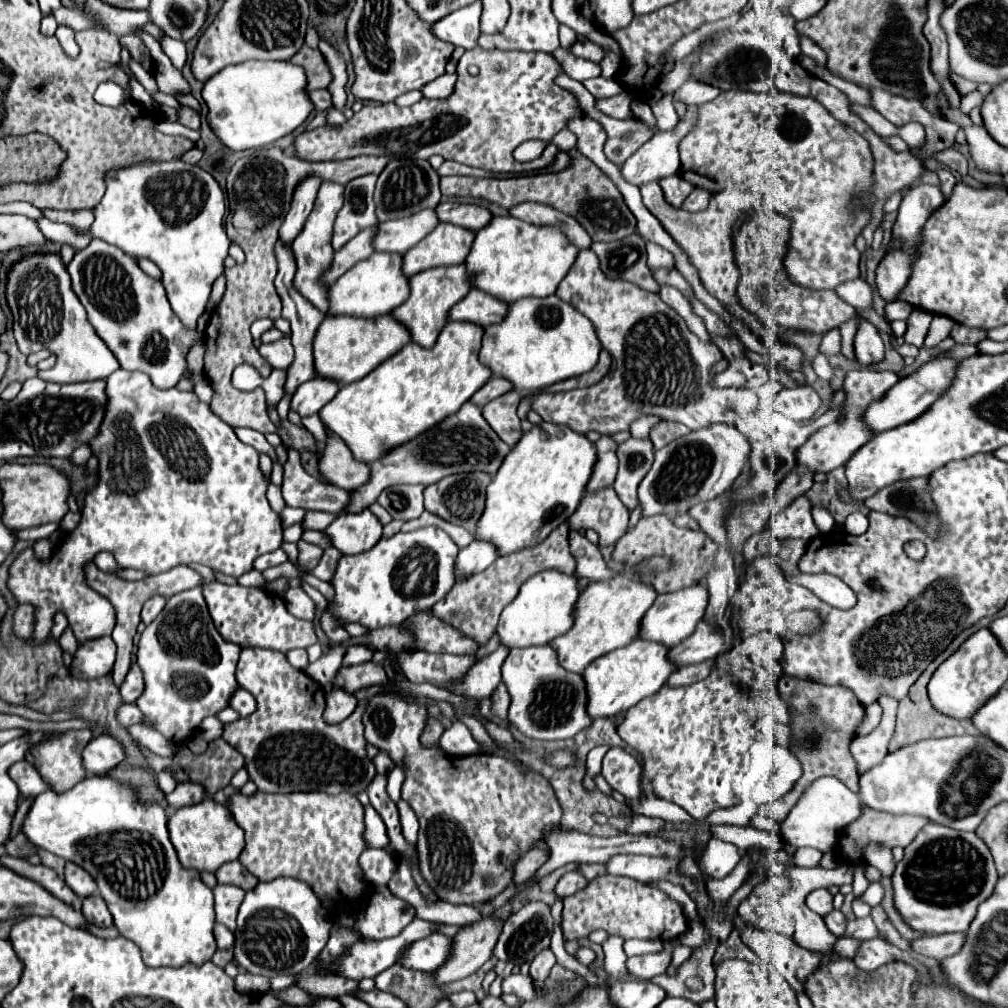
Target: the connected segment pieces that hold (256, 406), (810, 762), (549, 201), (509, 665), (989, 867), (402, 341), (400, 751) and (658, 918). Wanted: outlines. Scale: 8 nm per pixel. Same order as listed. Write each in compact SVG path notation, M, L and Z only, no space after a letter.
M277 146L259 148L257 152L243 156L233 164L233 168L227 174L227 198L231 212L227 216L227 236L231 242L239 244L245 252L245 262L241 266L233 266L225 270L227 276L227 288L219 302L219 306L211 314L211 322L205 330L205 376L211 384L213 398L211 398L211 410L225 420L229 426L247 426L257 432L279 432L283 442L287 446L295 446L297 450L309 448L315 450L315 440L309 430L293 426L291 422L281 422L281 428L277 428L265 408L265 392L263 388L255 388L253 392L243 392L231 386L231 372L239 364L253 366L263 378L269 376L271 364L267 364L257 348L251 342L249 326L259 318L279 318L281 316L281 298L275 292L273 280L277 274L277 262L273 254L273 246L279 238L279 226L289 212L291 196L299 180L307 174L317 174L323 180L347 184L353 178L365 176L365 174L381 174L383 168L389 164L387 156L355 156L349 160L339 162L305 162L293 156L287 150L281 150Z
M785 676L785 680L787 682L783 686L783 678L779 678L779 694L787 702L789 716L791 716L789 750L801 762L803 776L795 782L791 792L787 792L781 800L771 802L771 818L775 822L785 820L787 812L803 794L803 790L819 776L837 776L839 780L843 780L843 784L847 784L851 792L859 792L857 762L849 746L857 734L859 724L865 718L865 708L855 700L853 692L843 686L825 686L819 682L799 680L799 678L789 678L789 676Z
M577 148L567 152L571 162L561 172L549 174L531 174L531 176L513 176L513 178L471 178L471 176L443 176L441 178L441 194L443 196L471 196L483 198L501 208L513 208L521 202L539 202L557 208L559 212L575 218L595 242L615 242L623 236L635 232L635 216L623 202L621 192L613 184L613 180L601 172L587 156L583 156Z
M549 646L517 648L509 652L503 664L503 682L511 694L509 722L527 738L565 740L591 724L585 712L587 694L583 692L583 678L559 668L555 650Z
M927 824L915 840L905 848L905 856L897 862L891 876L893 880L893 900L901 918L917 932L925 934L945 934L945 932L965 932L977 912L977 906L985 902L999 880L989 848L979 840L975 832L959 832L939 824Z
M391 314L371 320L355 320L353 316L327 316L313 338L315 376L335 380L339 384L351 384L369 374L375 366L399 352L409 342L411 336L407 336L407 332L403 332L403 328L399 328L399 324L391 320Z
M377 694L369 700L367 712L363 716L365 738L369 744L385 750L391 760L405 772L401 798L415 810L419 818L419 872L427 886L439 900L451 904L483 904L511 884L513 860L533 848L535 840L541 840L541 830L561 822L561 806L553 788L543 776L533 770L523 774L507 758L491 754L447 756L439 744L425 748L421 744L421 734L427 726L427 716L429 714L425 706L407 704L385 694Z
M597 876L583 890L565 898L563 908L565 922L561 920L561 930L565 940L587 938L593 930L607 930L613 936L627 938L647 938L647 940L675 940L687 928L687 918L681 906L671 900L659 888L647 886L643 882L625 876Z

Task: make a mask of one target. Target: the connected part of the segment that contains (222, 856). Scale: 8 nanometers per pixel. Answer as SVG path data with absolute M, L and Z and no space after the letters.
M213 798L203 800L195 806L183 806L169 818L169 838L179 854L183 868L197 872L217 872L225 862L239 858L245 848L243 830L235 824L231 812Z

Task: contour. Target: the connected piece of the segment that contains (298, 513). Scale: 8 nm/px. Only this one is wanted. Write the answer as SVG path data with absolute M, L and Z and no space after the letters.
M285 508L285 510L281 512L283 528L287 528L287 526L291 526L291 524L295 524L295 522L301 522L305 514L307 514L305 508Z

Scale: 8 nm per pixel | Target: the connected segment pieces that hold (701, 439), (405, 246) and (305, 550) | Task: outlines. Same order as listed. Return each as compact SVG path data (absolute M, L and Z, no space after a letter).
M709 424L707 428L691 430L687 436L673 440L671 444L655 450L655 462L647 476L639 484L639 500L643 504L643 516L653 516L653 514L665 514L669 518L687 512L697 502L713 500L719 494L727 492L735 478L743 472L743 468L749 462L749 452L751 444L743 432L739 432L737 426L733 424Z
M435 210L417 212L415 216L407 216L399 220L381 222L373 236L373 248L375 252L405 254L419 240L423 240L437 224L439 220L435 216Z
M301 540L297 546L299 546L299 564L303 564L309 570L313 570L321 560L323 550L319 546L315 546L315 544L305 542L305 540Z

